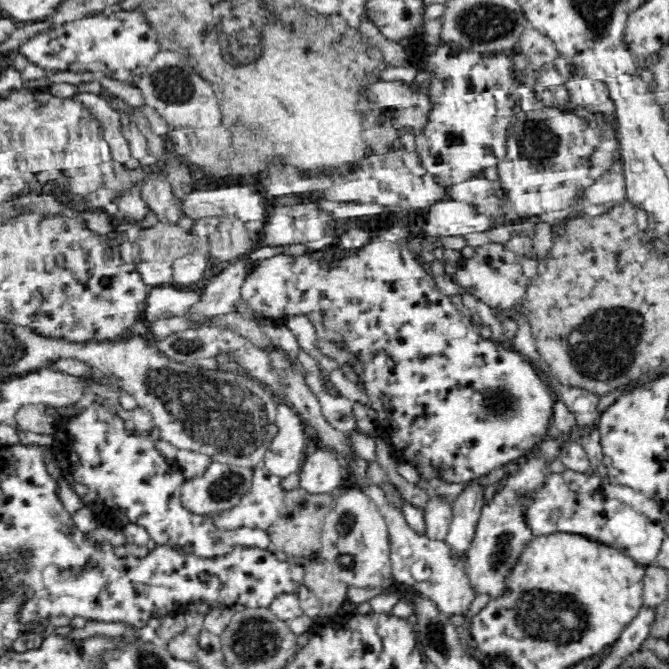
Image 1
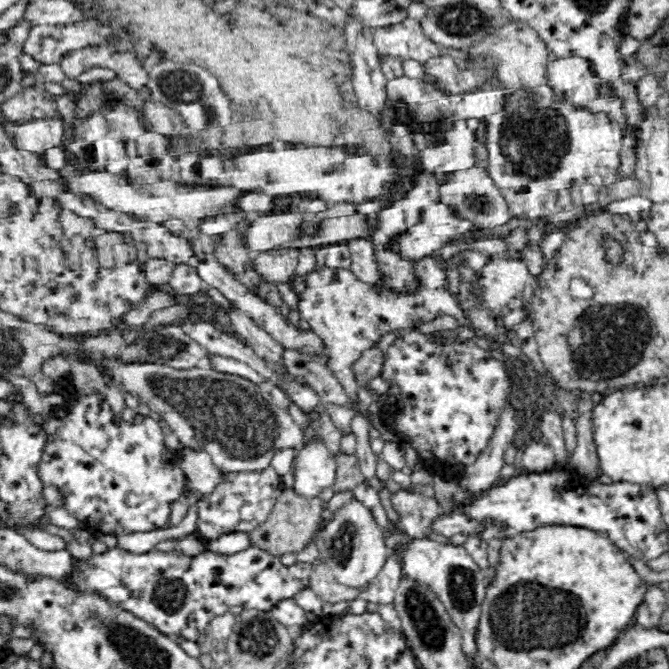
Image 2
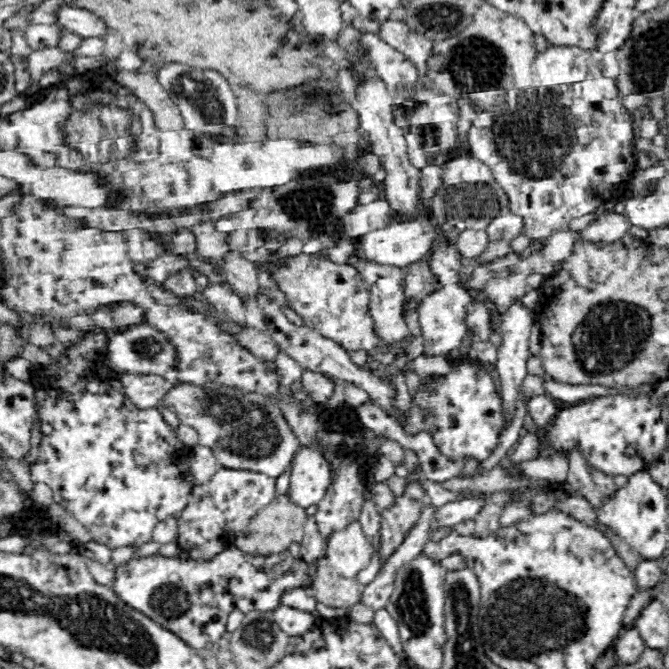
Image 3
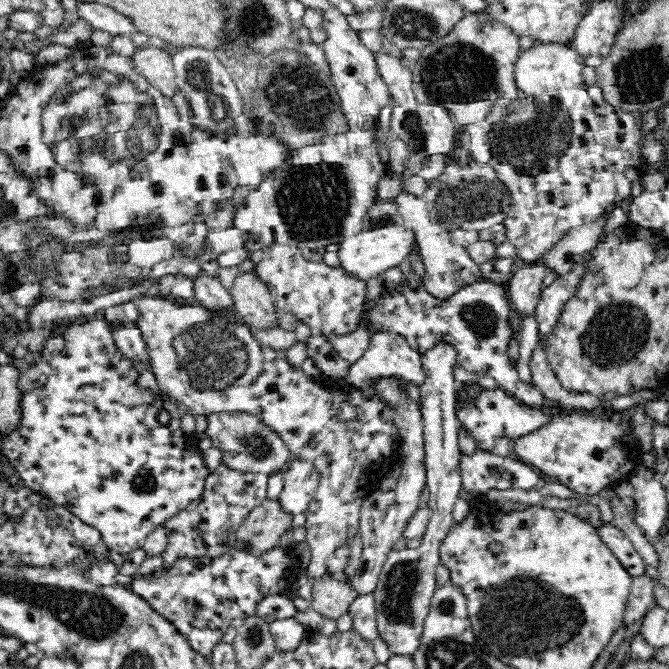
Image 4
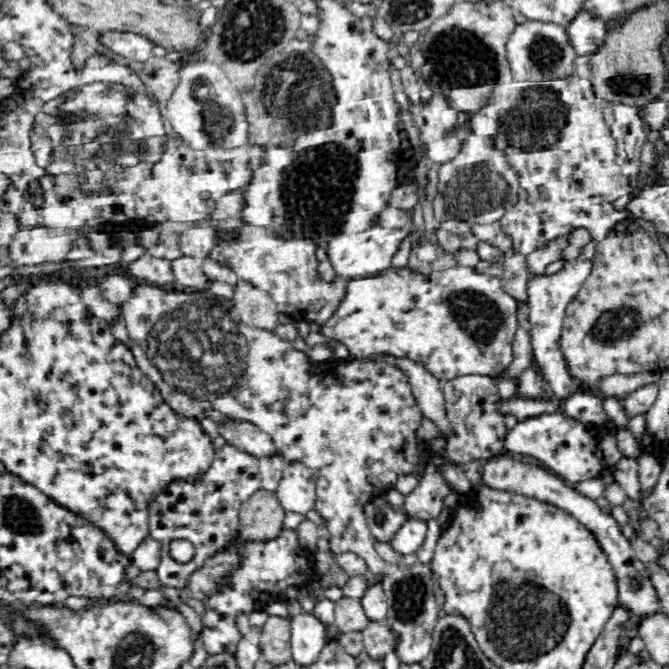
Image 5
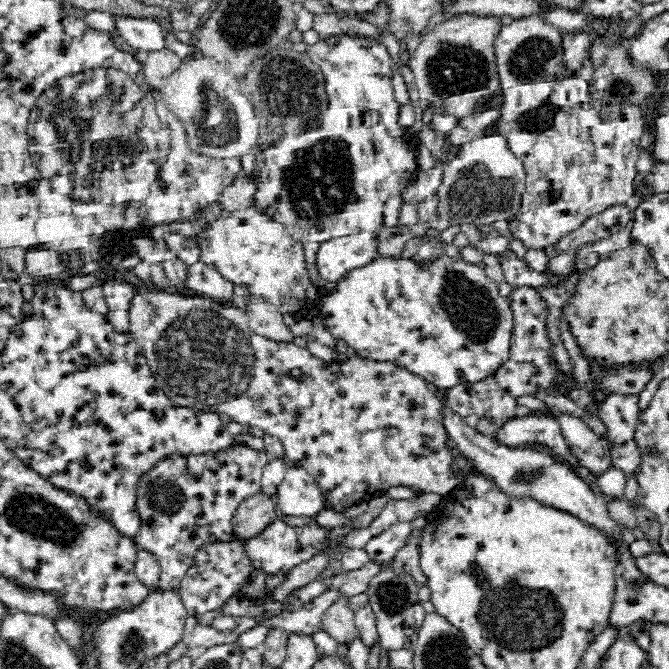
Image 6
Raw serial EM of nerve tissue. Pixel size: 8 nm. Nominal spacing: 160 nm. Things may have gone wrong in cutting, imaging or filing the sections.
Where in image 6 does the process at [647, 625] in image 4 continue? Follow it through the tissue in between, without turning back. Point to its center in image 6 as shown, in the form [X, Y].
[666, 652]

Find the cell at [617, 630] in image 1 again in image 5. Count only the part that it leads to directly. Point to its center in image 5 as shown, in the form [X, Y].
[537, 590]

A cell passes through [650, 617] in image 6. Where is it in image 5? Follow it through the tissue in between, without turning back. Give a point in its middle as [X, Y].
[635, 589]

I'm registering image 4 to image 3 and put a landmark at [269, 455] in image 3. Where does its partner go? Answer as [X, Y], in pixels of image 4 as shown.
[267, 460]

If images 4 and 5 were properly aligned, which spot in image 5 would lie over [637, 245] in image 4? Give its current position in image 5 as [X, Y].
[632, 241]

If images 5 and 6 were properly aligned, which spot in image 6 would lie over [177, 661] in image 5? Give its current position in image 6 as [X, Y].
[173, 664]

